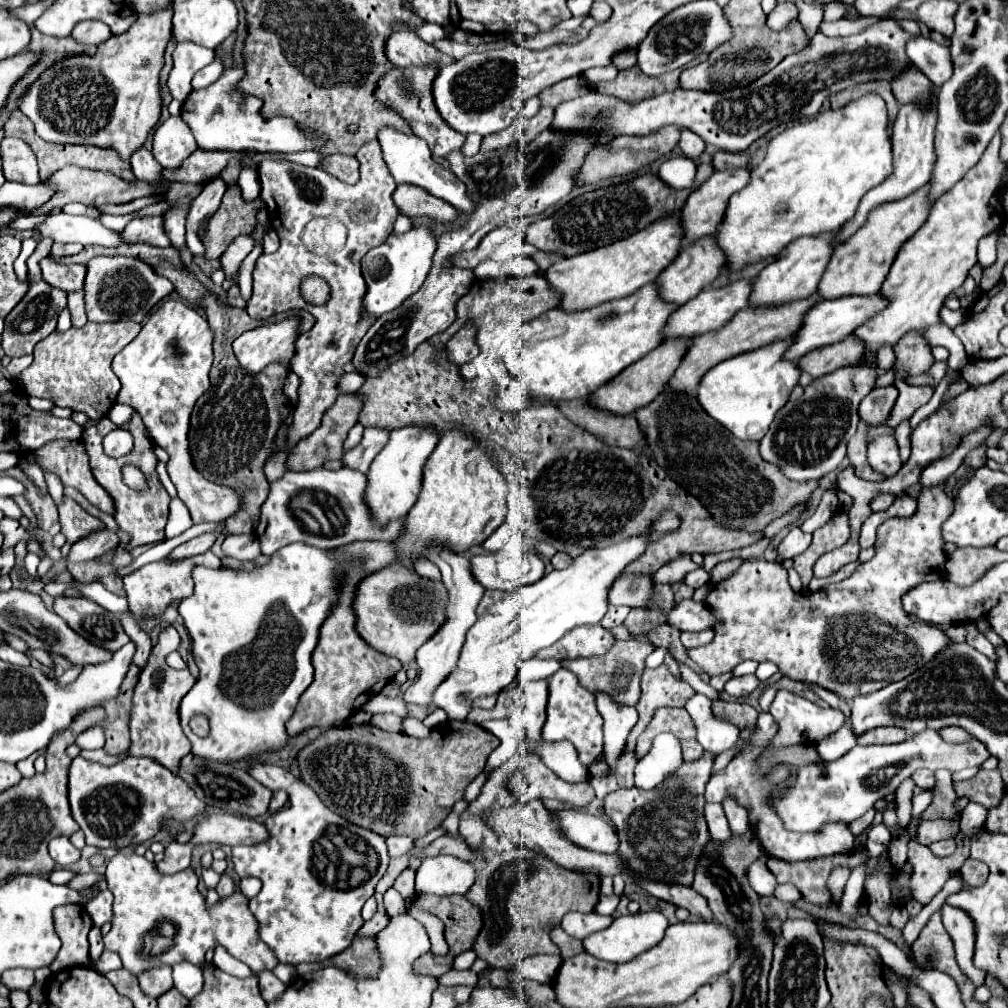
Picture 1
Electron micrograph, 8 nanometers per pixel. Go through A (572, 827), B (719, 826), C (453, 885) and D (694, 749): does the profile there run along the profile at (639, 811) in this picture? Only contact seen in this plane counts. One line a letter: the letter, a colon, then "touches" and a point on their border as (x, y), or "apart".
A: touches (618, 838)
B: touches (705, 820)
C: apart
D: touches (695, 759)

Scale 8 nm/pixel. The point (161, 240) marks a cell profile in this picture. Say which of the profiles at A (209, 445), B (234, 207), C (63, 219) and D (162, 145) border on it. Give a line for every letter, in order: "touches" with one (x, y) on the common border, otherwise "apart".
A: touches (150, 244)
B: apart
C: touches (124, 238)
D: apart

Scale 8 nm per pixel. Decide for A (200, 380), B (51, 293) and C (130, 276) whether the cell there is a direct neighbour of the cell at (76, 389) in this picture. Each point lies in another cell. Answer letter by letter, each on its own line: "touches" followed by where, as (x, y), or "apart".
A: touches (115, 356)
B: touches (39, 341)
C: touches (115, 321)

